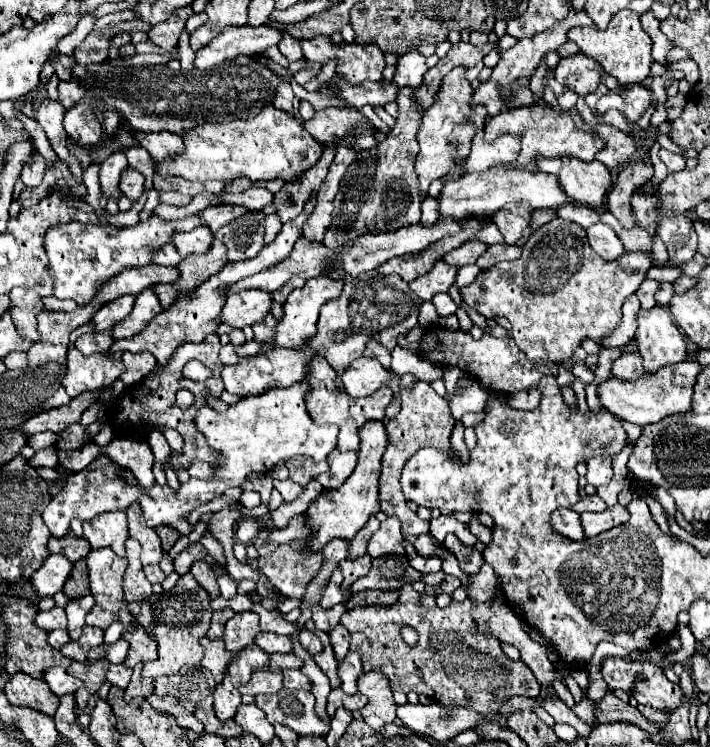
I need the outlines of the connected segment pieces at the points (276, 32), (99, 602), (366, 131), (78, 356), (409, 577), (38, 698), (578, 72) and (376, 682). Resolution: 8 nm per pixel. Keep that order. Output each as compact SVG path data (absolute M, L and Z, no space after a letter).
M242 25L242 27L228 27L216 39L212 39L206 47L196 51L196 69L206 71L224 63L226 59L234 59L236 55L252 55L262 53L270 45L278 45L282 39L282 29L270 25Z
M92 549L86 557L90 591L96 599L92 611L86 615L86 625L106 629L114 615L122 615L128 623L128 607L124 601L124 571L126 559L114 555L108 549Z
M326 107L322 111L316 111L314 119L304 123L304 129L316 139L316 141L332 141L342 139L350 129L360 129L360 137L356 143L356 149L370 149L374 147L378 129L372 125L370 119L366 119L356 109L346 107Z
M78 349L68 351L68 371L62 385L70 397L84 391L98 391L114 383L124 373L124 363L108 355L82 355Z
M382 555L372 559L372 569L368 575L352 583L352 593L360 593L366 589L402 589L406 583L420 581L422 577L424 575L420 571L410 567L406 555Z
M12 673L4 685L4 693L12 705L32 707L36 711L54 715L56 707L60 705L58 697L52 695L48 685L42 679L32 679L26 673Z
M582 53L572 55L568 59L560 59L554 71L554 77L558 79L558 83L566 85L568 89L574 89L578 95L594 93L598 85L604 83L606 75L608 73L600 63L596 63L594 59Z
M376 671L362 673L358 677L358 693L368 697L366 707L360 709L362 719L368 727L380 731L386 723L392 723L396 719L396 703L390 691L390 683L384 679L384 675Z

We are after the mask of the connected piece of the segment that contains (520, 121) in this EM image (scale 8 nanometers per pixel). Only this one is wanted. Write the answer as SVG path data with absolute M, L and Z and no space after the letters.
M526 105L526 107L518 107L512 111L502 111L496 117L486 117L484 123L484 141L494 141L496 135L516 135L520 137L520 155L516 159L514 169L524 169L532 163L536 163L536 159L546 157L546 159L562 159L562 157L576 157L582 161L592 161L594 153L600 151L600 147L604 147L604 143L600 143L600 139L596 139L596 135L584 135L582 131L576 131L576 127L572 127L572 119L568 119L568 113L562 113L560 117L554 117L554 113L550 111L550 107L540 105Z

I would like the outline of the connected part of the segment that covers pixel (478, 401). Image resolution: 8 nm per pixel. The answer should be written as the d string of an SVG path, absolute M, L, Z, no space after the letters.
M474 383L472 387L462 389L458 395L454 395L454 397L450 399L454 419L460 421L464 413L482 411L484 405L486 405L486 399L488 399L488 391L484 391L478 383Z

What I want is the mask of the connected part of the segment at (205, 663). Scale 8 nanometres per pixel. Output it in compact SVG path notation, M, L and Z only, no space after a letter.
M206 639L204 643L204 657L202 657L202 667L212 671L214 681L220 683L224 677L224 671L232 659L232 653L224 647L222 639Z

